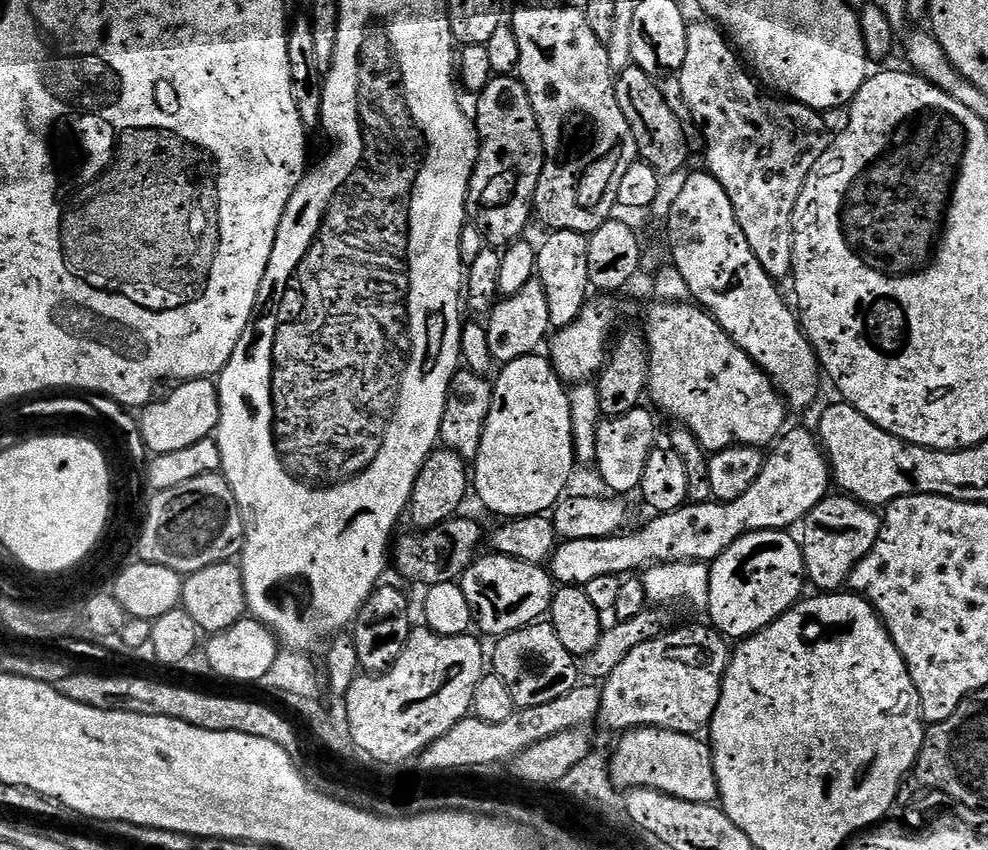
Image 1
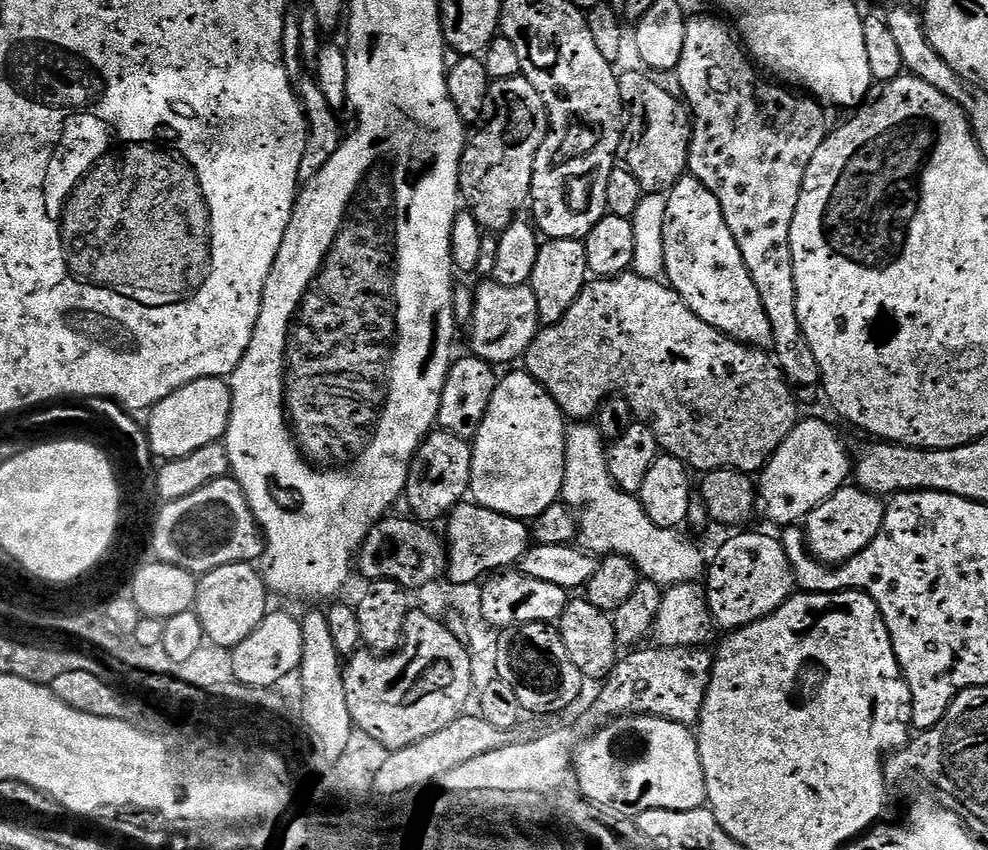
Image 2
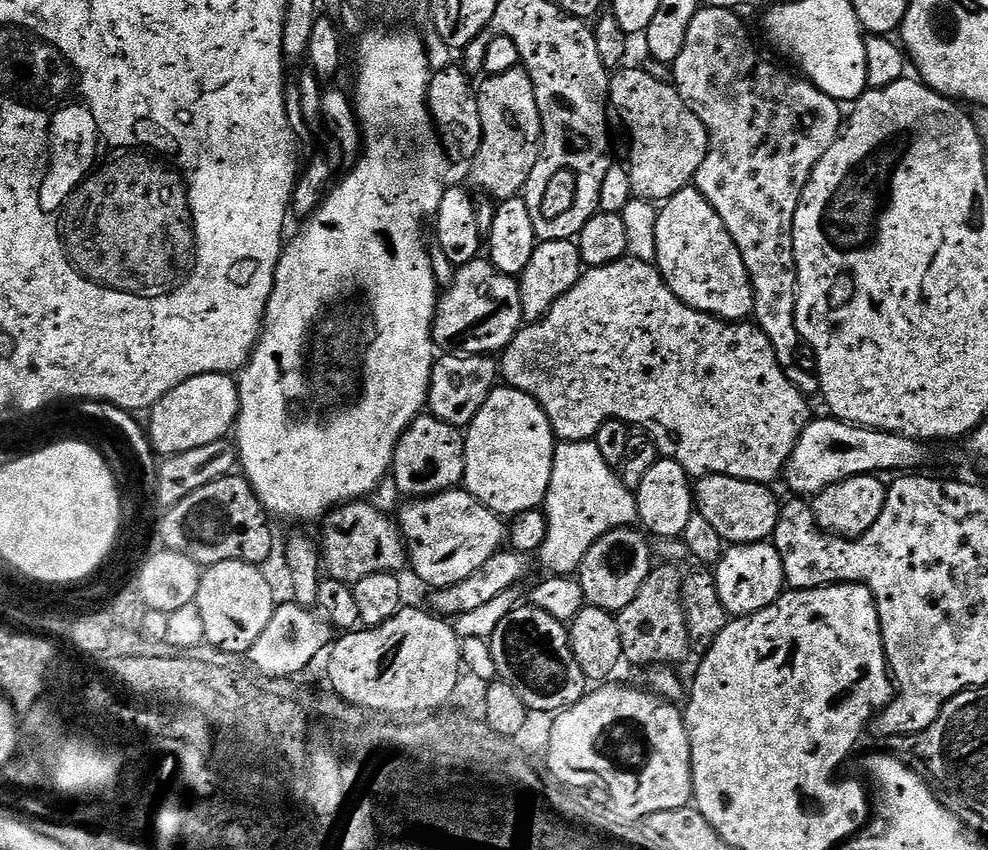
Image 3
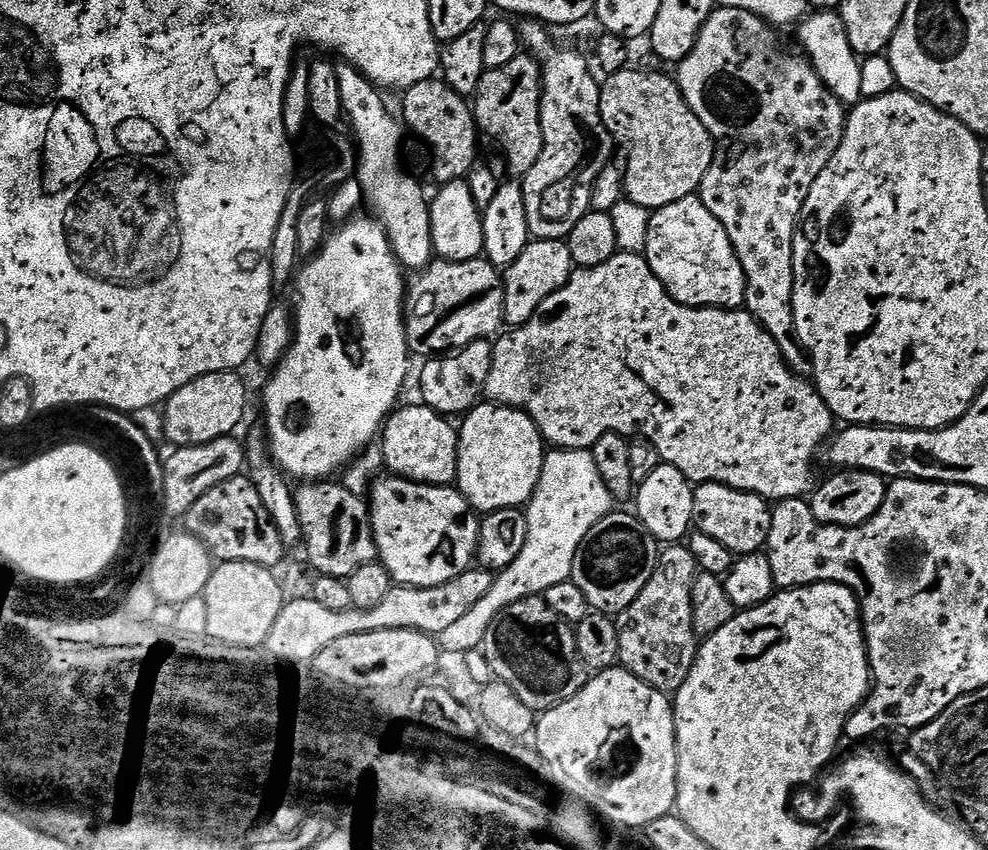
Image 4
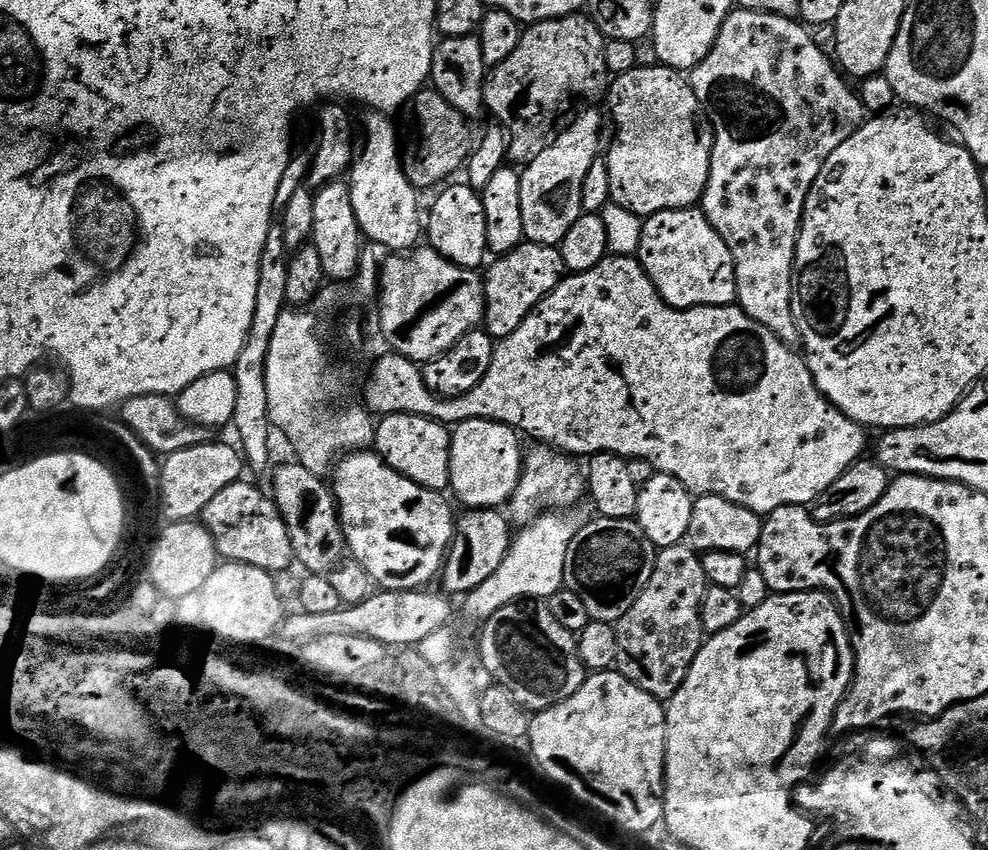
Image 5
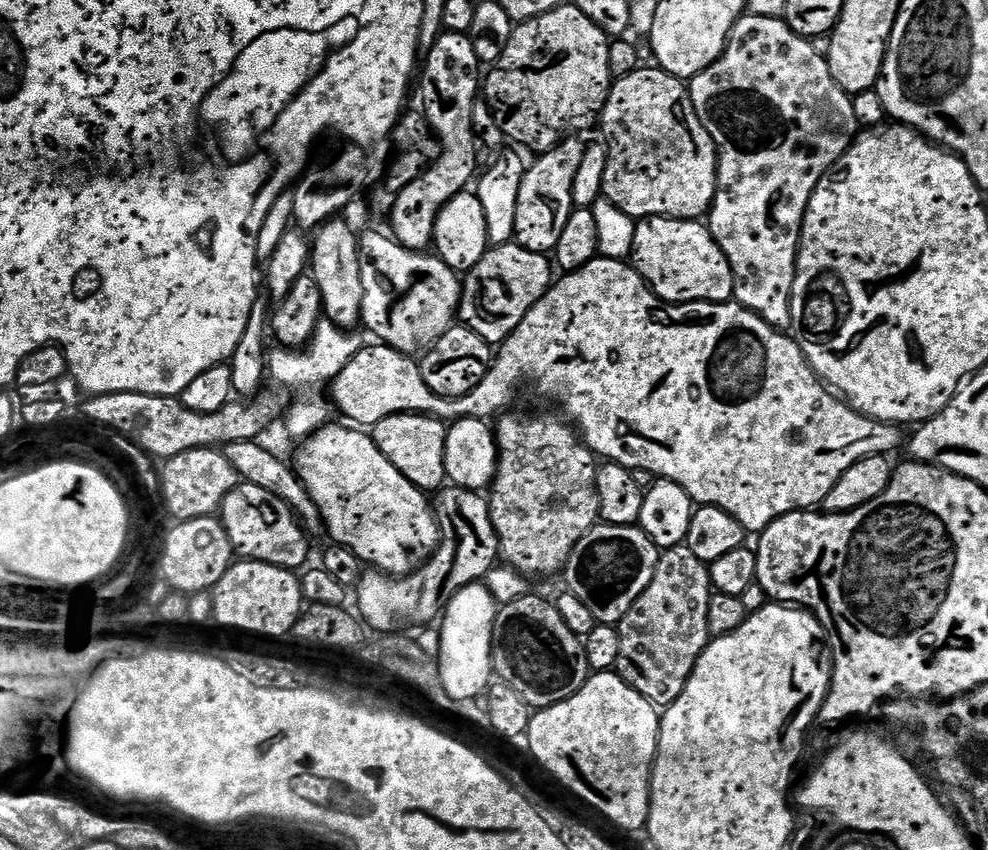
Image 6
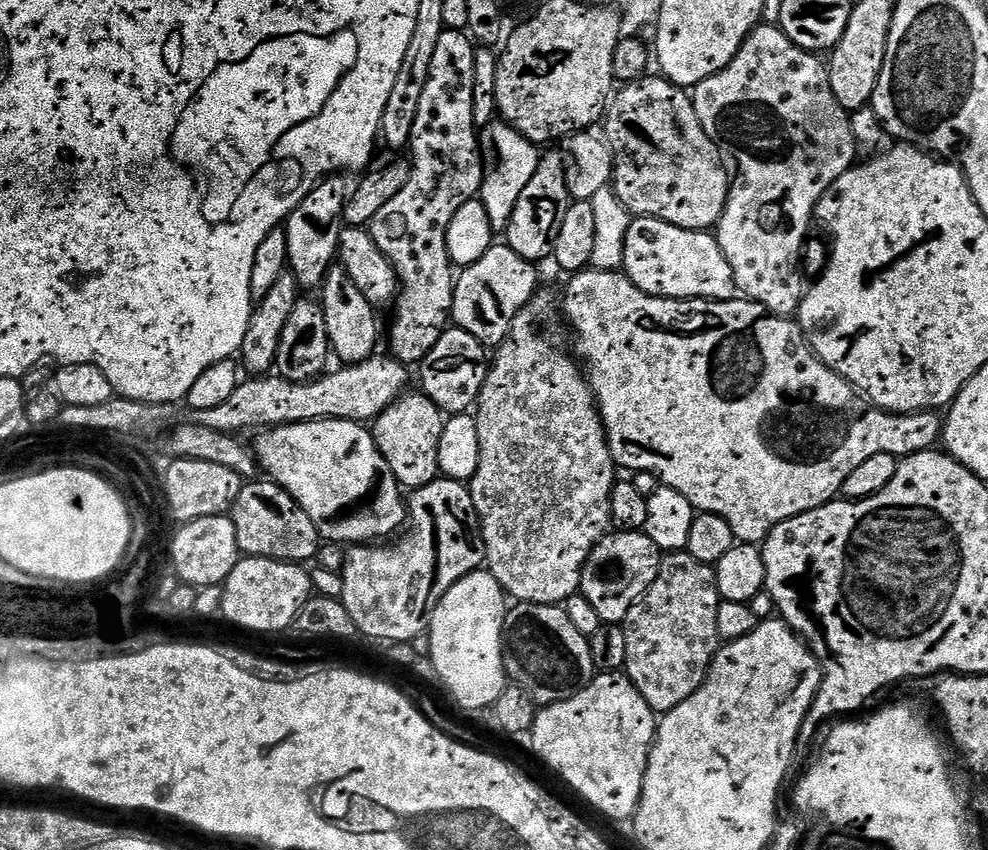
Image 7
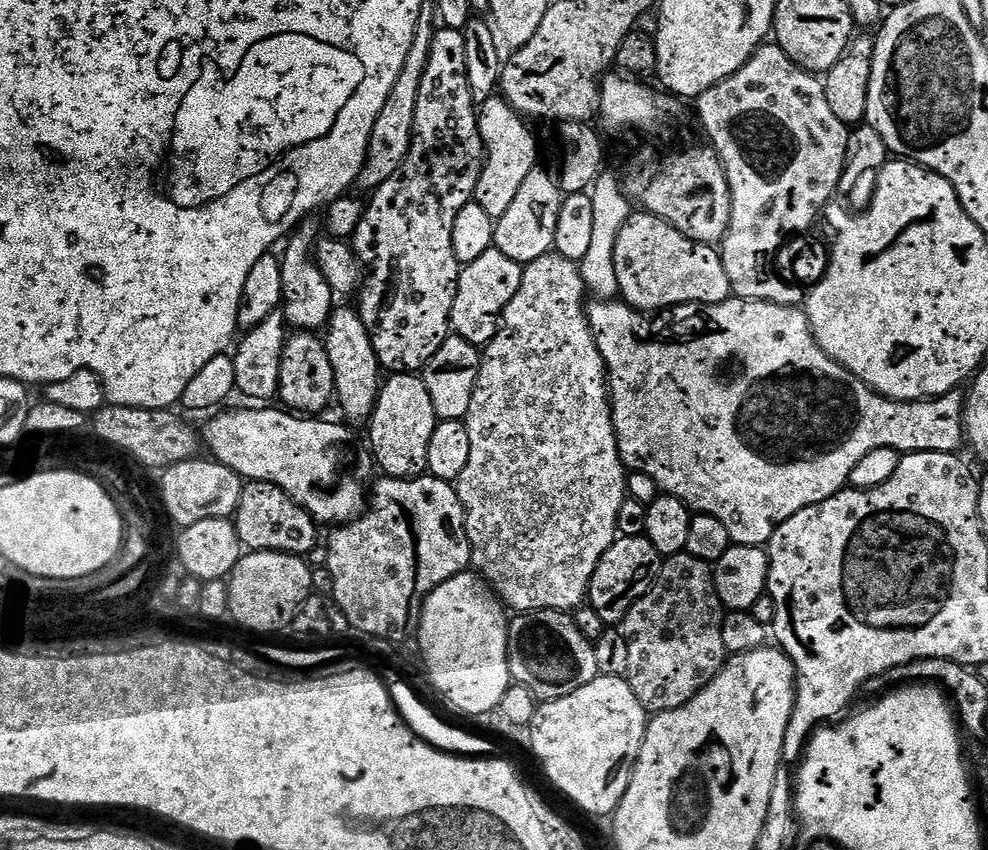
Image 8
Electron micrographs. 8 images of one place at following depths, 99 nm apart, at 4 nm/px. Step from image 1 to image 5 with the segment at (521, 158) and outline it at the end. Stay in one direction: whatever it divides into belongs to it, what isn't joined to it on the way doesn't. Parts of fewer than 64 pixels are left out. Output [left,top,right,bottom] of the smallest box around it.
[484,14,609,152]

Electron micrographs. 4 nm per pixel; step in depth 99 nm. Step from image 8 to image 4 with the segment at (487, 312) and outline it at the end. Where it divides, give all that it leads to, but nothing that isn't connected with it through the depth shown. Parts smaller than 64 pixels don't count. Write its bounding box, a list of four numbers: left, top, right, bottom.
[504,239,574,328]

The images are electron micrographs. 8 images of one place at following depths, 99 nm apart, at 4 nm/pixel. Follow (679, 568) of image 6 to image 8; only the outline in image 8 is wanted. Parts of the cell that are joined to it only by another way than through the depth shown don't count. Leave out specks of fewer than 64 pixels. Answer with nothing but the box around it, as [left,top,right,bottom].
[622,550,726,714]

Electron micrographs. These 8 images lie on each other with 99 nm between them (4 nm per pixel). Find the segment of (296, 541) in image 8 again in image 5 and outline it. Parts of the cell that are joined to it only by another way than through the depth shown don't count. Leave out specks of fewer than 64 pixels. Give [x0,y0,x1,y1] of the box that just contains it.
[202,478,296,574]

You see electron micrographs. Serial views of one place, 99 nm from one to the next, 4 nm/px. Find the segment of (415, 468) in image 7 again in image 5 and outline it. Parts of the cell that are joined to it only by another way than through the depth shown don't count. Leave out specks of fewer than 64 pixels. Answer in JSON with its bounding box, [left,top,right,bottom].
[375,414,452,493]

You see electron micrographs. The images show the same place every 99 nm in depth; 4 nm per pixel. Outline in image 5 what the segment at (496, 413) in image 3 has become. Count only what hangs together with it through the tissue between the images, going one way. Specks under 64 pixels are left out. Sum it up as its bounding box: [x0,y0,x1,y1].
[450,420,524,509]

